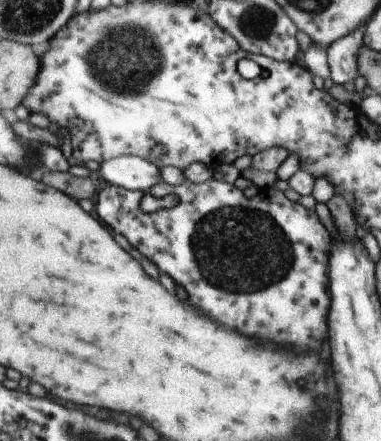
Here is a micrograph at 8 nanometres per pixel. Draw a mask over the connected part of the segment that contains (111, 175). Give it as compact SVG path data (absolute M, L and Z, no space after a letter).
M134 155L103 162L99 171L107 183L131 191L148 192L157 182L162 182L161 170L156 165Z

